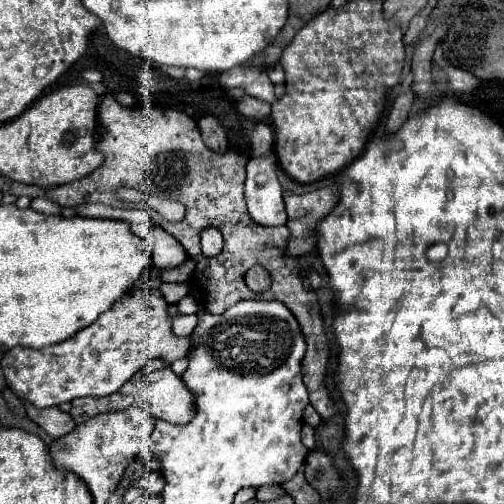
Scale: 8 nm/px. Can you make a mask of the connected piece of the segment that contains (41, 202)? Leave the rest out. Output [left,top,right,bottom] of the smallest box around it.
[31,196,63,216]

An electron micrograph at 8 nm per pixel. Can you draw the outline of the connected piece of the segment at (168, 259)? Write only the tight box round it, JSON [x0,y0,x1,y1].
[153,228,187,268]

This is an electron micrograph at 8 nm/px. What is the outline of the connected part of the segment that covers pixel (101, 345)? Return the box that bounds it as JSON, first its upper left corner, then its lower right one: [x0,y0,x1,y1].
[1,288,191,408]

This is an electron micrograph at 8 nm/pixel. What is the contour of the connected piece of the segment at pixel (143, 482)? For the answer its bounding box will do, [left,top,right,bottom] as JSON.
[137,470,165,494]

